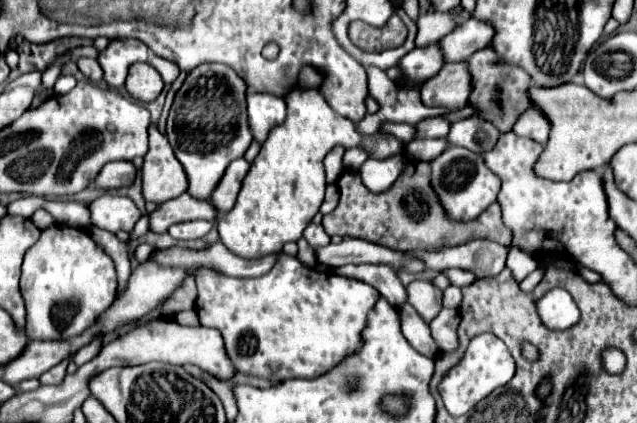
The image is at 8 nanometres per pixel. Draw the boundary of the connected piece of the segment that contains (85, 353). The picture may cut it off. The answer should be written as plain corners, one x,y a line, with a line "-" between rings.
95,338
91,344
87,344
87,346
83,346
73,358
75,358
75,364
77,366
83,366
85,362
89,362
91,358
95,358
97,354
99,354
99,350
101,350
101,338

